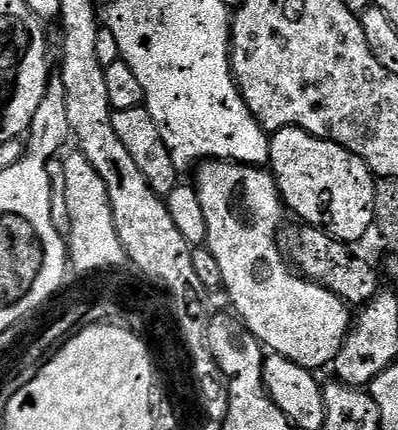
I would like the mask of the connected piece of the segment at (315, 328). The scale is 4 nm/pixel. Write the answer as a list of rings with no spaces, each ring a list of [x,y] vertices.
[[[208,159],[198,164],[193,186],[201,197],[201,209],[207,226],[206,247],[217,257],[221,268],[222,290],[231,298],[234,314],[257,337],[268,352],[285,357],[308,369],[334,364],[353,327],[353,311],[344,300],[312,279],[304,279],[293,270],[279,252],[279,226],[285,215],[285,202],[270,170],[249,163],[229,163],[226,159]]]

